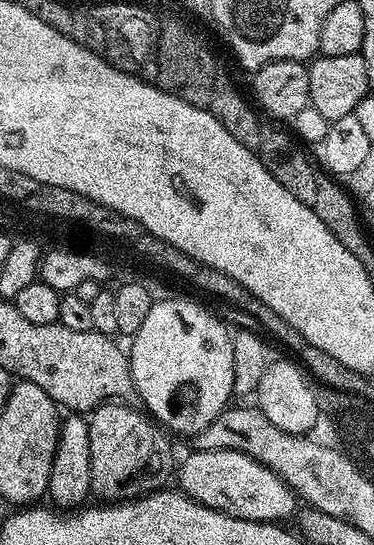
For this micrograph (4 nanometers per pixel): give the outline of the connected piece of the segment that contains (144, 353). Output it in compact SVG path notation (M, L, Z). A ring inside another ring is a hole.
M159 298L152 309L148 309L144 325L140 325L138 332L132 336L131 343L134 344L128 347L130 376L134 379L137 398L142 398L141 406L167 432L175 436L196 437L201 431L208 429L208 425L212 425L212 421L216 421L216 417L220 417L220 413L226 410L234 395L234 342L229 329L200 304L193 303L190 299Z

